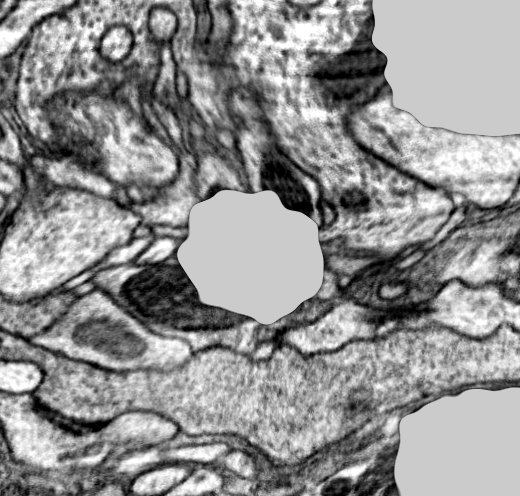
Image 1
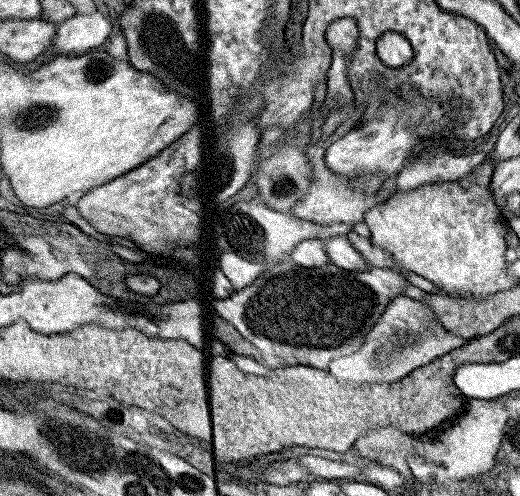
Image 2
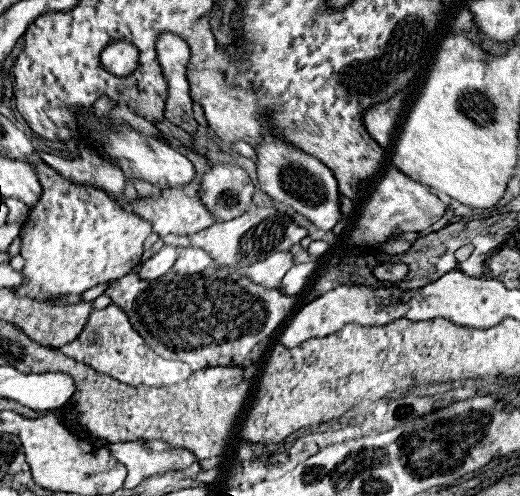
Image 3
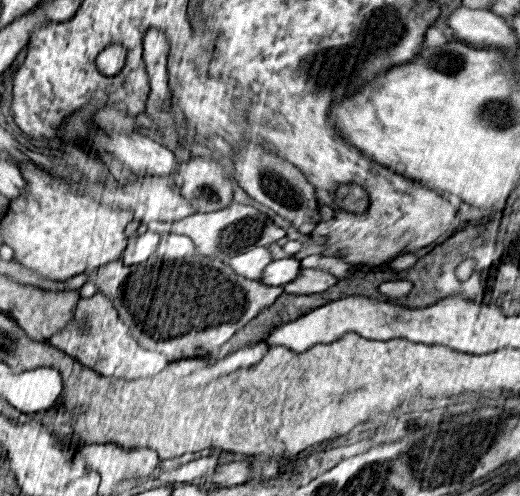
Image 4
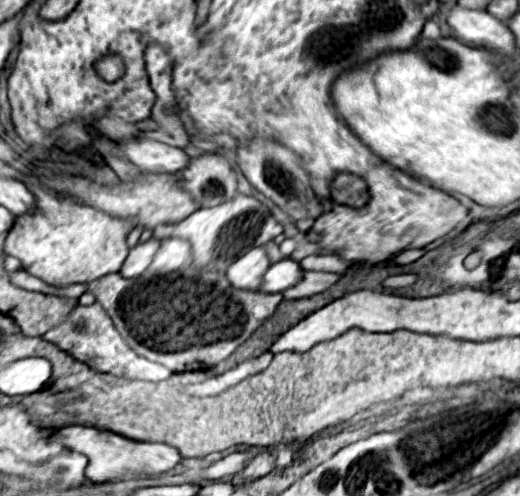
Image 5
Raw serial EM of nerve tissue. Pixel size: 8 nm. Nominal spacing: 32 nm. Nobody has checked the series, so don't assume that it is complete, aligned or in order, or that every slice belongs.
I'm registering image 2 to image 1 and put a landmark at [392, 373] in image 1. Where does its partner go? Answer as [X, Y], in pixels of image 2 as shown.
[139, 371]

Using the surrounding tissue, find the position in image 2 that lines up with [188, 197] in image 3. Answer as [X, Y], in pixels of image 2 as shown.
[328, 186]

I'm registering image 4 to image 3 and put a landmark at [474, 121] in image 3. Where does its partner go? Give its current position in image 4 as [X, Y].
[498, 124]

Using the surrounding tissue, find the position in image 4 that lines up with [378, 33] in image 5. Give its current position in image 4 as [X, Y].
[374, 51]

